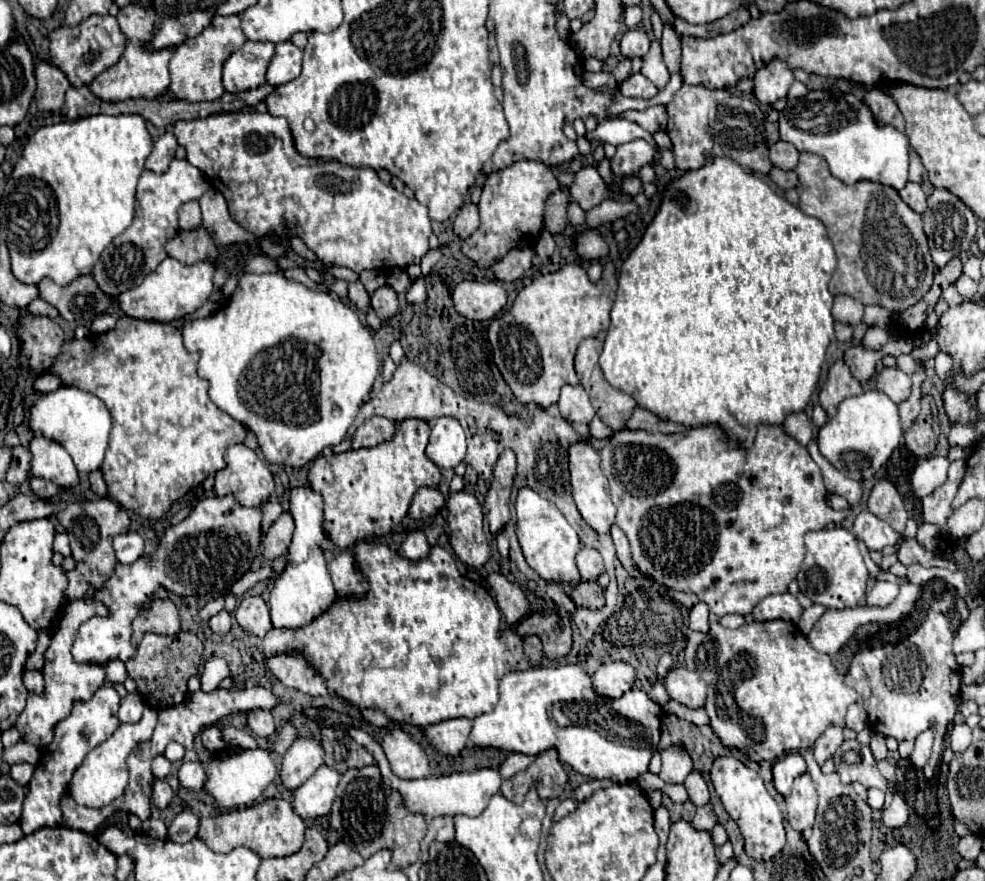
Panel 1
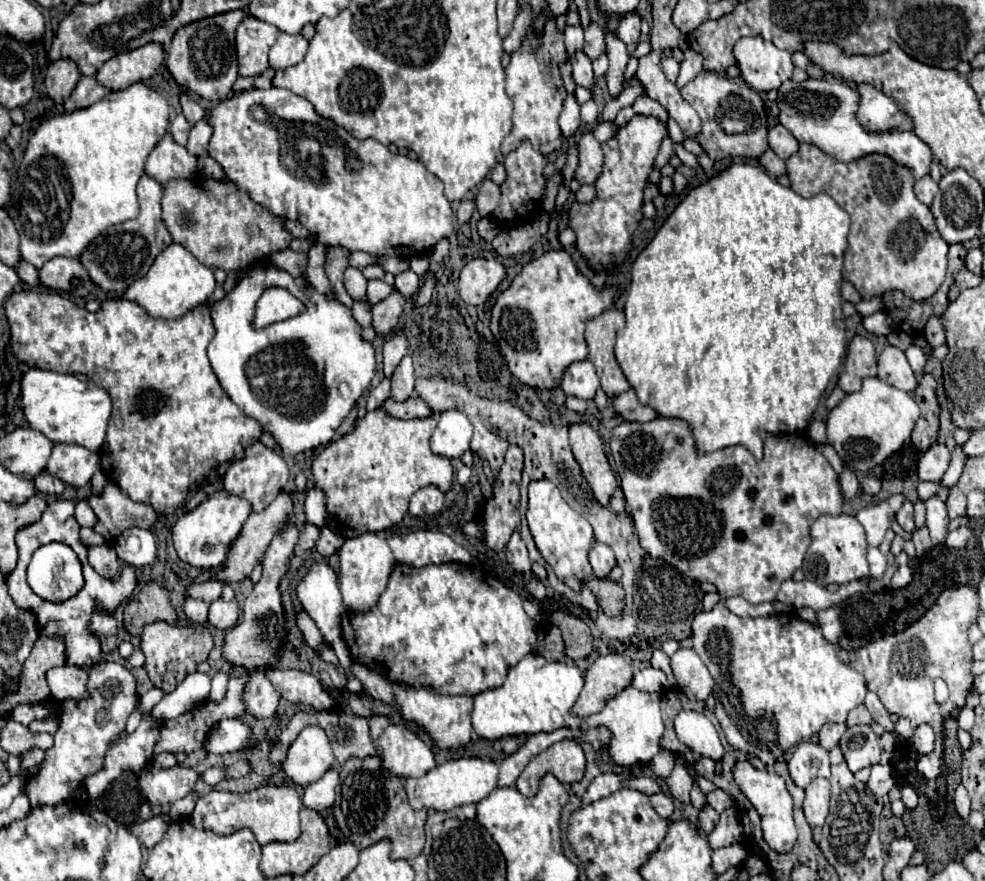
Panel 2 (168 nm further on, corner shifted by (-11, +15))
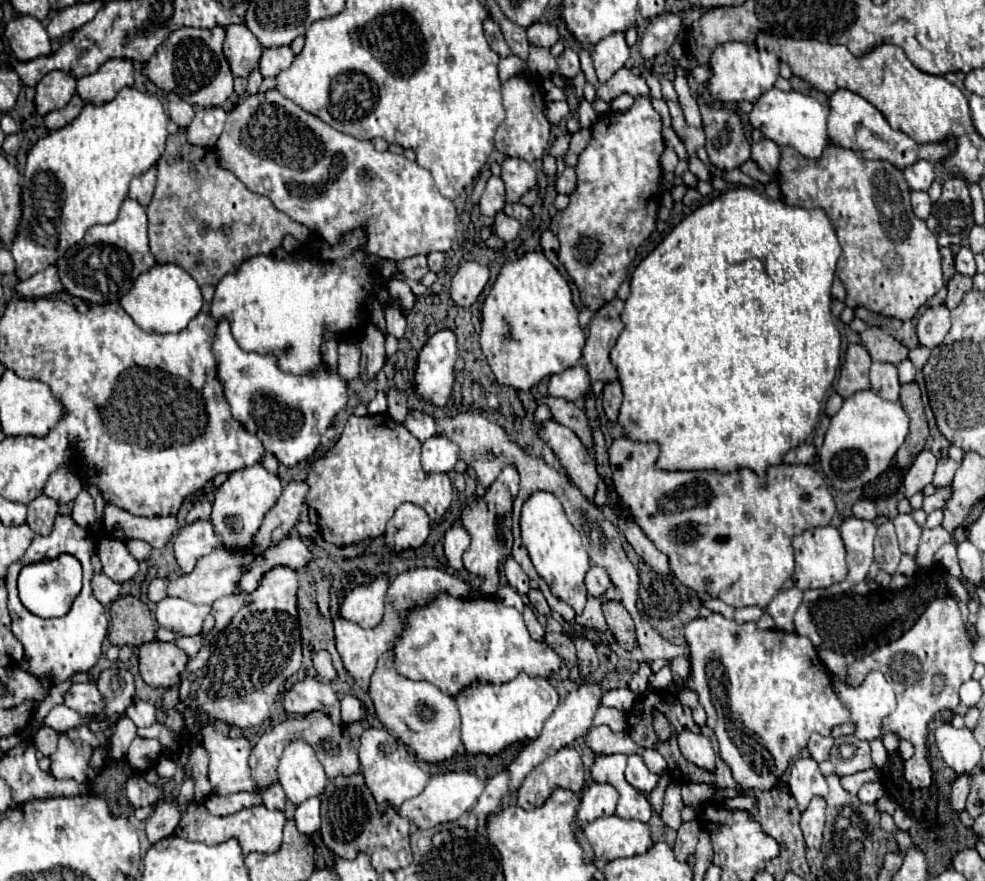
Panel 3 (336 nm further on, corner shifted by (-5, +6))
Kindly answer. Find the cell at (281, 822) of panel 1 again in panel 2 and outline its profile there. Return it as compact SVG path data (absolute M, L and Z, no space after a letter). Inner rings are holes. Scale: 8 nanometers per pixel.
M260 786L252 792L232 794L232 792L208 792L196 802L190 822L196 828L208 828L216 834L234 834L242 828L250 828L260 844L268 842L294 842L300 838L300 794L292 786Z

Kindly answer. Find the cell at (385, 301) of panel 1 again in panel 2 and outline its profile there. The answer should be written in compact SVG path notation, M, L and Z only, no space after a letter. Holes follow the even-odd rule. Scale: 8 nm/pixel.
M396 288L392 290L392 294L388 298L384 298L380 304L372 306L372 326L376 328L378 334L390 334L400 320L400 314L406 306L406 298L404 294L400 294Z

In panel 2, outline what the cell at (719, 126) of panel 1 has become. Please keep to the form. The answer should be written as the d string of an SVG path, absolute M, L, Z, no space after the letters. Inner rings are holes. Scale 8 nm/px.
M702 70L692 82L680 90L682 98L698 112L702 130L696 142L712 160L722 158L760 158L768 150L768 112L764 100L742 80L718 76L716 72Z

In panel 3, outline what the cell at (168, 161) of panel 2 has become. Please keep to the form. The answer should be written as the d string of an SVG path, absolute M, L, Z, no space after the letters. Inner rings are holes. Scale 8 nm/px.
M152 167L150 171L138 175L136 179L132 179L130 183L130 191L128 197L138 201L140 205L148 205L152 201L152 193L154 193L154 183L156 183L156 167Z

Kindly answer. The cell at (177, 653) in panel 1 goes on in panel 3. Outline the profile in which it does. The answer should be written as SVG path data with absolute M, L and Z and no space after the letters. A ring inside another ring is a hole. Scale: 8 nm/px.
M150 641L140 647L140 675L150 687L172 687L186 669L186 653L174 643Z

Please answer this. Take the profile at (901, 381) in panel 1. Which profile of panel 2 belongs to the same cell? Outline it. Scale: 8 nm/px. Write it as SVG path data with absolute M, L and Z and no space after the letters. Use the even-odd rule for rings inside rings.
M886 346L878 358L878 378L904 390L914 392L918 388L918 380L906 360L906 354L896 346Z

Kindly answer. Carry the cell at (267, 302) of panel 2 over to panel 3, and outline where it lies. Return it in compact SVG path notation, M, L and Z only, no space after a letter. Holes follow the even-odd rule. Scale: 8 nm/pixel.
M354 229L336 245L328 245L322 237L314 237L300 253L288 255L286 259L276 259L274 255L258 255L246 261L236 273L226 275L218 285L212 301L212 317L216 321L228 319L232 335L240 349L254 351L260 355L276 355L278 369L292 375L308 375L316 371L324 359L322 359L322 341L324 335L330 333L336 339L342 339L350 331L358 329L360 323L366 319L362 317L362 311L366 307L366 301L370 297L376 297L380 305L392 305L398 307L396 295L388 291L388 287L376 287L374 285L374 273L366 265L368 251L366 251L366 231Z

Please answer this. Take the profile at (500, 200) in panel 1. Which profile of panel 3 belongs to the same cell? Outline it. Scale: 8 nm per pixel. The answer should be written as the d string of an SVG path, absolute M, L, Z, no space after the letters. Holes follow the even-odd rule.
M506 157L502 163L502 181L506 183L508 203L518 203L524 193L536 185L536 171L524 159Z

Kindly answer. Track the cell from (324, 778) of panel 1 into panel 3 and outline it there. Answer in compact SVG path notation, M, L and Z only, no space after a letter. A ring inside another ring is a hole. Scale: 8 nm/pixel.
M312 797L312 799L306 799L302 805L298 805L294 821L300 833L304 835L316 833L320 829L320 799Z

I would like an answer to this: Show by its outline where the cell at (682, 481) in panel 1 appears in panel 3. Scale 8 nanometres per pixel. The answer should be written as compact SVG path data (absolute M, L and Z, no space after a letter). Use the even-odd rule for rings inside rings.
M628 437L616 439L608 449L610 465L614 469L614 485L622 501L626 501L634 521L646 537L670 557L674 577L686 587L694 589L698 595L706 593L734 607L756 605L766 609L782 583L792 577L792 537L812 527L826 527L836 511L824 479L810 465L776 465L770 467L764 477L750 469L738 469L734 473L660 471L654 467L658 453L658 443L638 443Z

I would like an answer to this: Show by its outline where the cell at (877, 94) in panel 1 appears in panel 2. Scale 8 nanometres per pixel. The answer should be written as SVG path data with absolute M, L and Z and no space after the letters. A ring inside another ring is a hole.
M858 84L860 92L860 124L868 132L884 132L888 128L912 130L912 118L898 106L898 102L872 84Z

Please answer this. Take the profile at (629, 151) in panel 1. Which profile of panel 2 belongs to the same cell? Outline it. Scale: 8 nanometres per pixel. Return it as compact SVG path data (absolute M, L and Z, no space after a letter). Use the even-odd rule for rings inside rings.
M636 114L616 136L602 144L604 168L600 180L596 180L596 200L592 204L578 204L570 208L570 228L576 232L576 246L594 270L610 270L620 264L630 248L630 236L638 228L642 218L642 194L652 170L654 158L662 140L666 138L666 128L658 118Z

